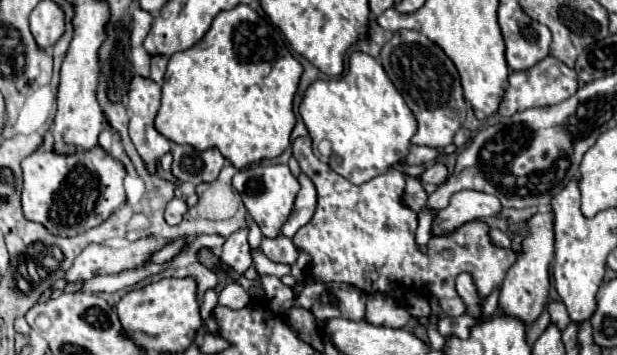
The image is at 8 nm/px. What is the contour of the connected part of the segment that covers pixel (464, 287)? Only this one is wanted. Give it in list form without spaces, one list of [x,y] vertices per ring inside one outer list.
[[[459,274],[457,276],[457,292],[463,298],[463,302],[467,304],[467,314],[471,316],[481,316],[481,304],[479,304],[479,296],[475,290],[475,284],[471,280],[469,274]]]

